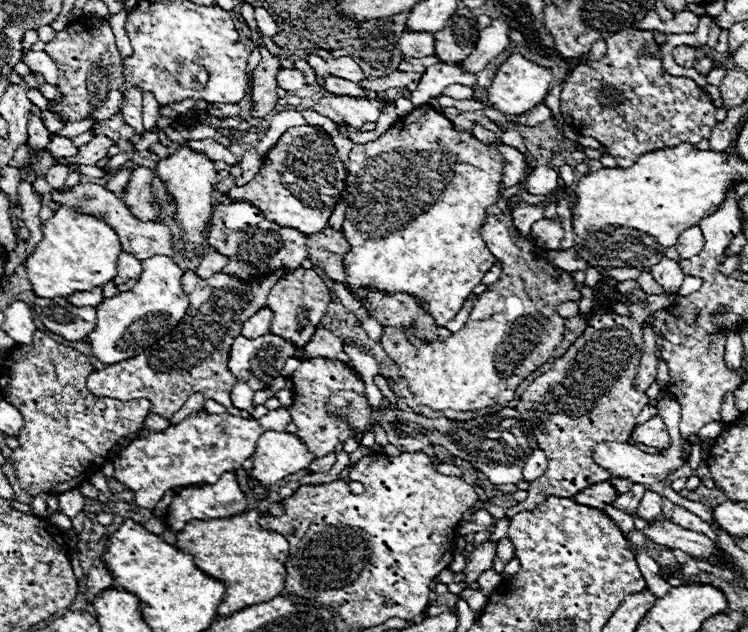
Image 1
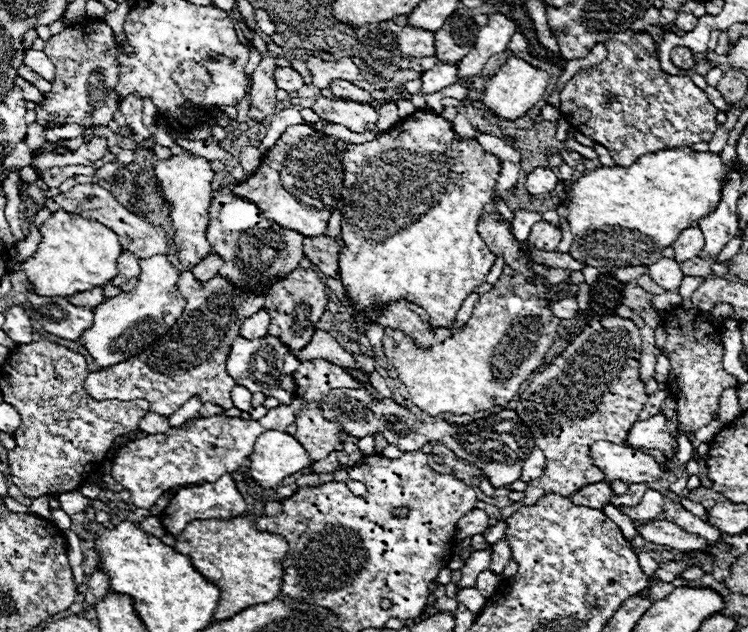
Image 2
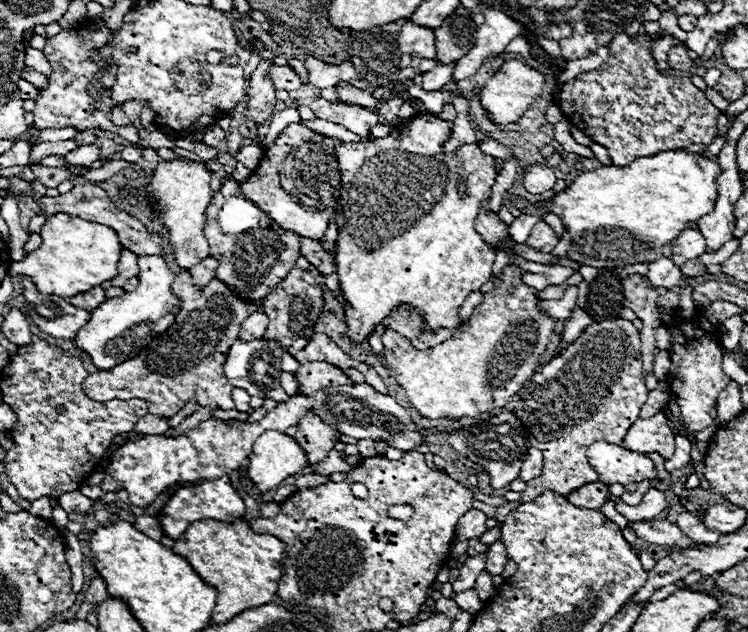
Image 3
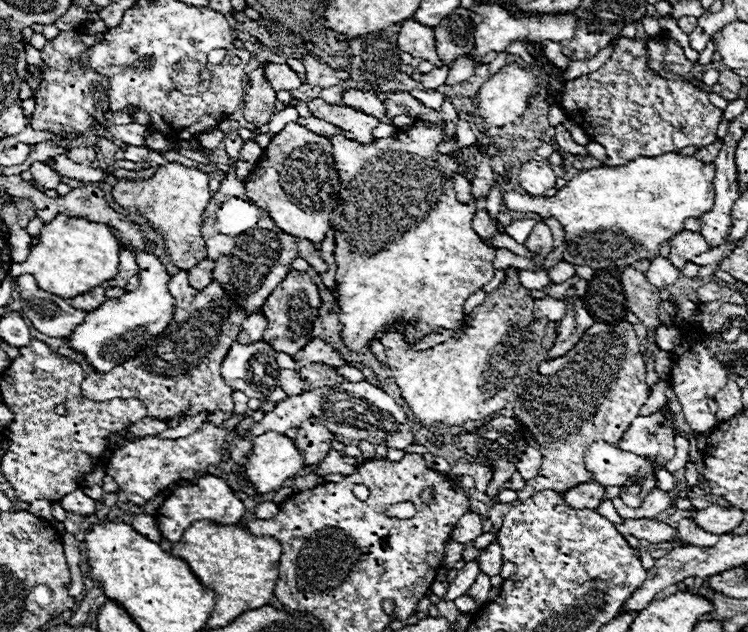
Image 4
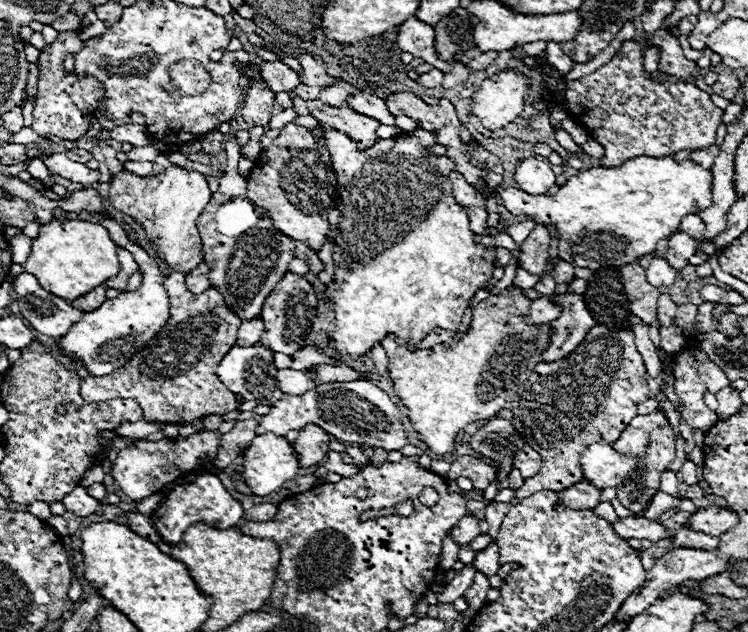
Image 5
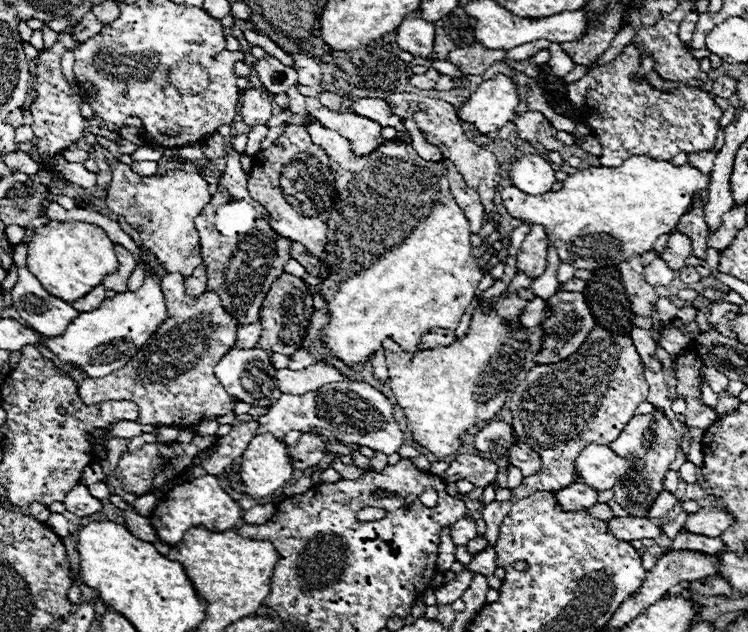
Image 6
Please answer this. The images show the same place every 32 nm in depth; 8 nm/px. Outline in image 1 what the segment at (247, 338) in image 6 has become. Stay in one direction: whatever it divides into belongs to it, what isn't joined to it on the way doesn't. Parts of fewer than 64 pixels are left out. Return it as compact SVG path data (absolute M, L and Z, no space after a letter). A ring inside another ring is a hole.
M264 306L260 312L256 312L256 316L252 316L252 320L244 322L242 336L246 336L246 338L264 336L270 332L270 324L272 324L272 310L268 306Z

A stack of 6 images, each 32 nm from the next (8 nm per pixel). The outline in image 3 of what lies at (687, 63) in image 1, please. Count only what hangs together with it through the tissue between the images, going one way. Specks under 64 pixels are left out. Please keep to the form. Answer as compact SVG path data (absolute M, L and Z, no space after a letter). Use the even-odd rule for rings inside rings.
M674 46L670 50L670 54L668 54L668 62L678 72L690 72L692 66L694 66L694 62L690 60L690 56L688 56L688 52L686 52L684 46Z

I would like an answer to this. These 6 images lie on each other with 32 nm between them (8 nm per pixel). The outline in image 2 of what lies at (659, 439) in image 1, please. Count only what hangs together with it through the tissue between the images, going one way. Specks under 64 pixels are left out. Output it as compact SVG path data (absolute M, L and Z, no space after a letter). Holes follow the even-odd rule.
M656 414L650 420L636 422L628 434L626 444L632 448L654 448L668 454L672 448L672 436L666 428L664 416Z

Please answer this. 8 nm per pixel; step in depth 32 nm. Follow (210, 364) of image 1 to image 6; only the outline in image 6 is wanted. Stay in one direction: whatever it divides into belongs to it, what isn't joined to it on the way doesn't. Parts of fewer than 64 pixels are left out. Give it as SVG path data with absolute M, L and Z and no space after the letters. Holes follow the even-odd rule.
M178 272L162 276L162 292L166 292L166 322L124 368L114 370L106 378L84 378L78 386L80 398L84 404L136 400L140 406L138 422L178 428L188 428L204 418L232 412L236 398L218 382L214 368L234 346L238 320L224 310L216 292L206 290L200 296L188 296L184 290L184 278Z

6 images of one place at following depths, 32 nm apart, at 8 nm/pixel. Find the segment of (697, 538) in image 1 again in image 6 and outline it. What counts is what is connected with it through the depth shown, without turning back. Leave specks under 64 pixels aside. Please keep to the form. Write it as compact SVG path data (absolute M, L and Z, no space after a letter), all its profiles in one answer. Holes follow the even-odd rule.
M614 518L608 520L608 530L618 538L618 540L642 540L642 538L658 538L662 534L662 528L650 522L648 518Z

